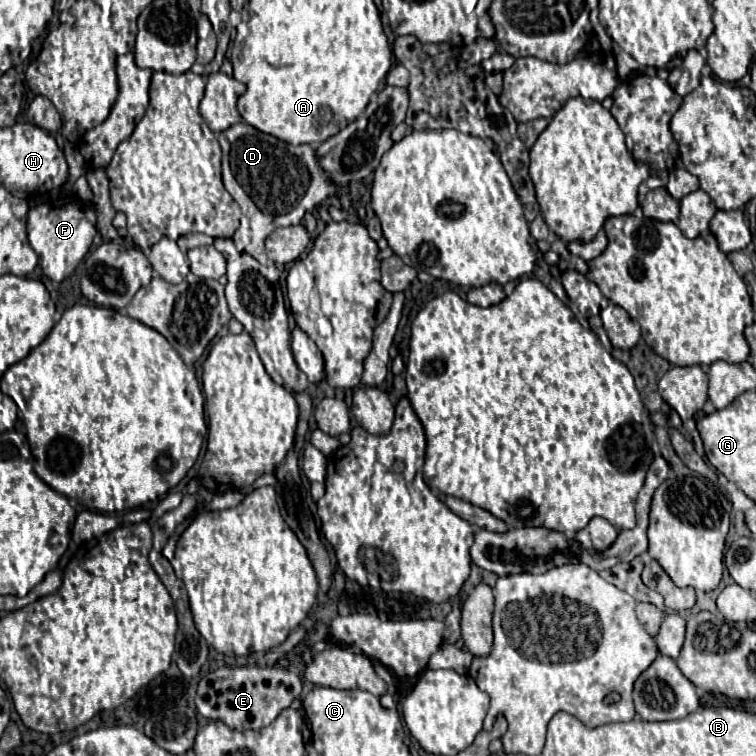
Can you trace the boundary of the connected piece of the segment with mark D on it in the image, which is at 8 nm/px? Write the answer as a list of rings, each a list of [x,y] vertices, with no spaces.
[[[244,121],[228,127],[220,135],[220,143],[222,137],[226,139],[226,157],[222,163],[224,187],[242,209],[240,227],[232,241],[238,251],[252,255],[258,263],[266,263],[264,241],[276,227],[298,225],[304,213],[322,205],[332,193],[346,193],[346,187],[330,183],[330,177],[318,165],[314,147],[310,145],[290,145],[254,129]]]

